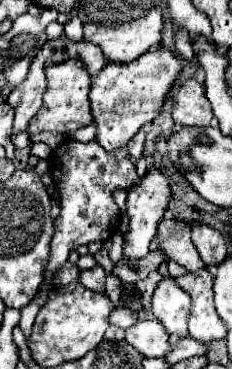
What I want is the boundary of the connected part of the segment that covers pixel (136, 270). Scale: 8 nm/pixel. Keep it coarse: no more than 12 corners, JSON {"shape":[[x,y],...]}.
{"shape":[[101,249],[95,260],[107,274],[137,282],[163,262],[163,250],[113,264]]}

